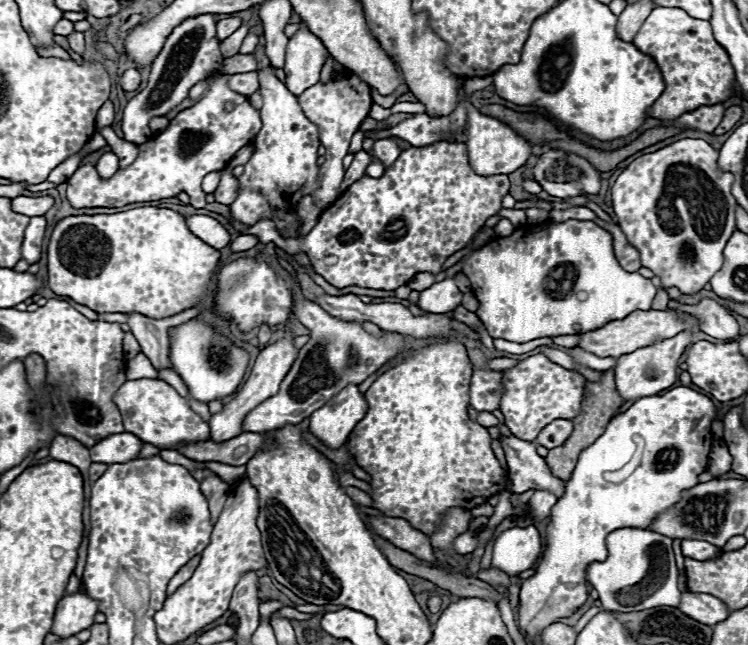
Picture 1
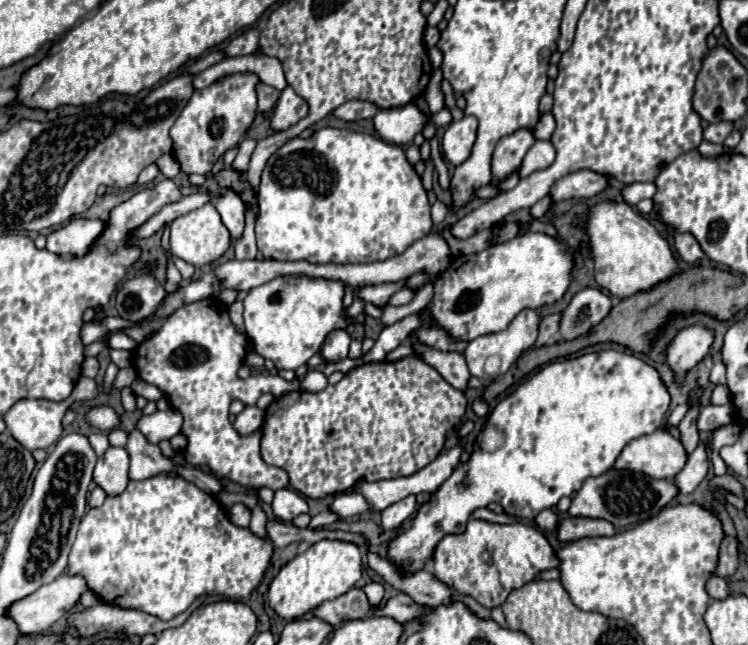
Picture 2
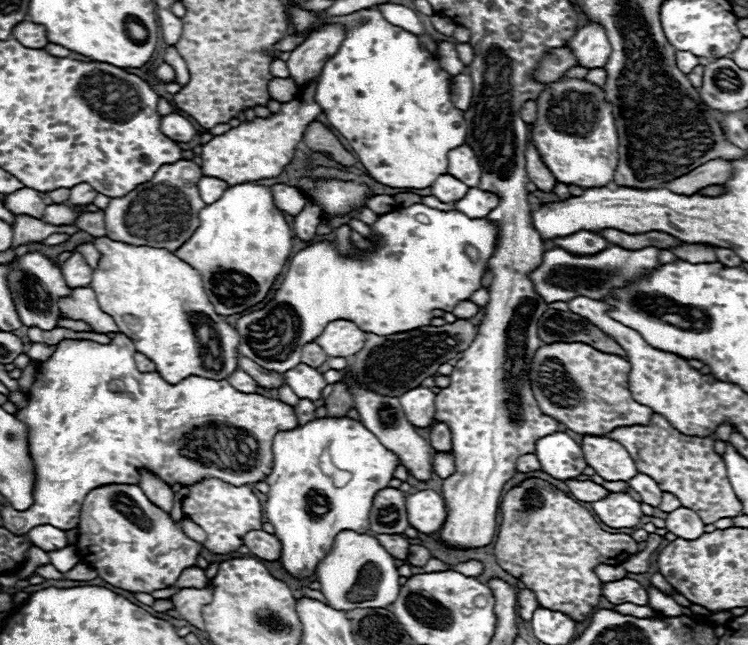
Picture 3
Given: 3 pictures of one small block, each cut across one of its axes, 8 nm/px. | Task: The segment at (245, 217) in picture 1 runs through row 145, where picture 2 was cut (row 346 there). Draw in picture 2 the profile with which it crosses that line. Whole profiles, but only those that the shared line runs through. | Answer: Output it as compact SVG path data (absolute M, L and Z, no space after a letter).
M280 276L258 288L252 288L244 298L244 326L254 350L272 360L278 370L296 370L314 356L326 334L336 328L346 328L355 320L342 314L344 284L308 276Z

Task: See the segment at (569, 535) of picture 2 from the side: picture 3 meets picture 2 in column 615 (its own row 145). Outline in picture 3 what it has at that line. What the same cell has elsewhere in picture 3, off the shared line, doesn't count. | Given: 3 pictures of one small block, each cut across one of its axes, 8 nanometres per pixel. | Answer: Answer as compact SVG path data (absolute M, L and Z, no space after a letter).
M532 144L526 146L524 158L526 158L526 174L528 174L530 182L534 182L538 186L538 190L542 190L542 192L552 192L552 188L556 184L556 178L546 168L546 164L542 162L538 150Z

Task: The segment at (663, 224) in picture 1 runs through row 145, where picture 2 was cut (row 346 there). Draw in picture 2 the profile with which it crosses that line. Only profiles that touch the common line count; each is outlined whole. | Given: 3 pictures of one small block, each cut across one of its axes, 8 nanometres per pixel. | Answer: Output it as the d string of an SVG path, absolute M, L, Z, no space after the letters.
M702 326L684 328L674 338L674 342L666 350L666 358L668 358L668 366L676 374L676 380L682 380L686 370L696 366L706 356L712 340L714 334Z

